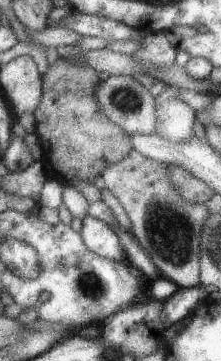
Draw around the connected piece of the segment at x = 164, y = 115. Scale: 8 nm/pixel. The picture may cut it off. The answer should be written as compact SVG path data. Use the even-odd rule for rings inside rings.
M165 86L153 100L155 133L170 142L184 142L193 136L194 111L178 97L178 89Z

